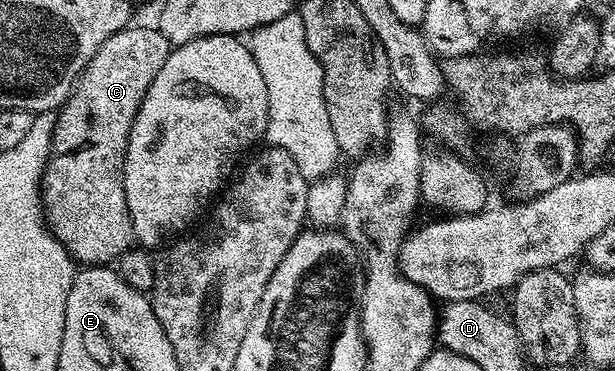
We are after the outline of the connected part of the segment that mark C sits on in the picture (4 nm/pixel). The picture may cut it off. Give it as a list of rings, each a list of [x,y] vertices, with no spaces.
[[[129,26],[124,28],[118,34],[106,38],[106,42],[102,42],[102,46],[96,51],[94,58],[84,68],[84,73],[81,74],[80,79],[76,81],[72,89],[72,95],[69,96],[64,107],[59,109],[56,118],[56,130],[52,139],[52,156],[48,160],[48,166],[44,171],[44,183],[42,185],[44,219],[50,231],[62,242],[62,246],[71,254],[72,259],[76,261],[77,265],[108,266],[119,260],[120,255],[125,250],[133,247],[132,219],[130,218],[130,210],[126,206],[126,190],[124,189],[124,155],[126,154],[128,139],[130,138],[130,130],[134,126],[134,118],[142,106],[142,98],[146,94],[146,90],[150,90],[150,86],[158,78],[158,74],[163,72],[164,63],[169,55],[170,45],[165,36],[161,34],[159,27],[135,28],[135,26]]]

